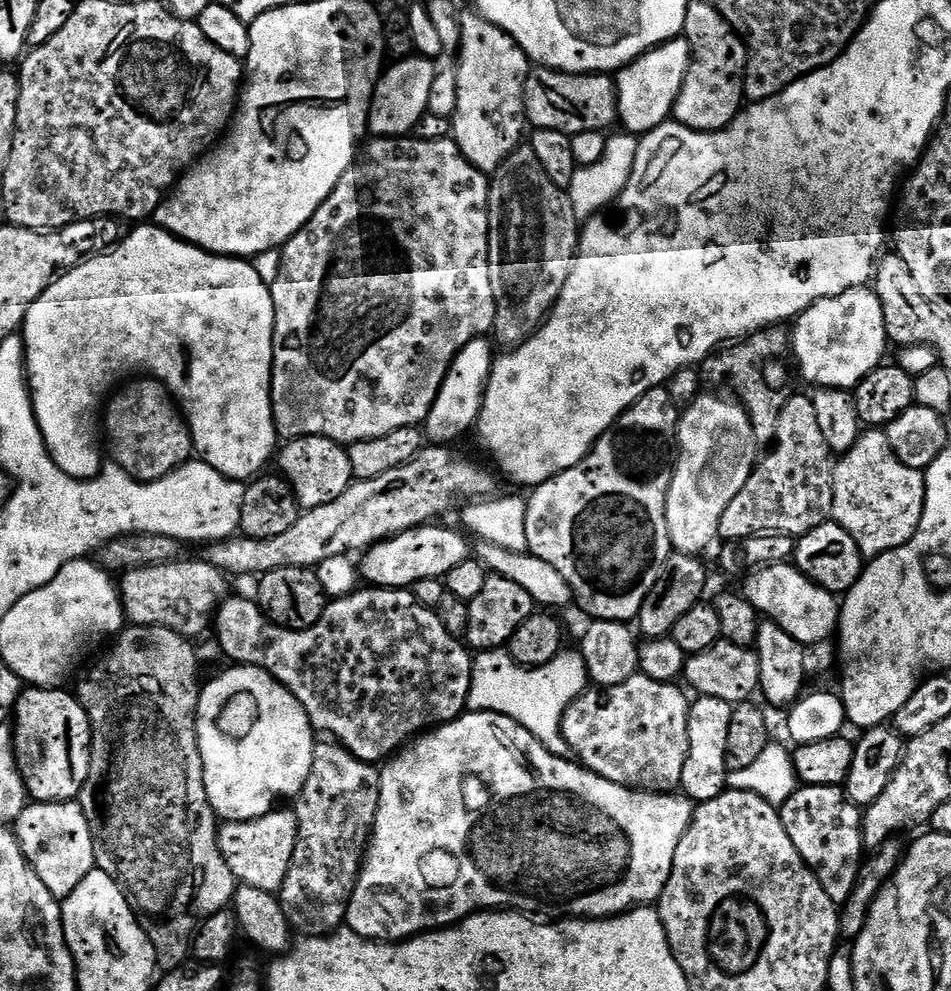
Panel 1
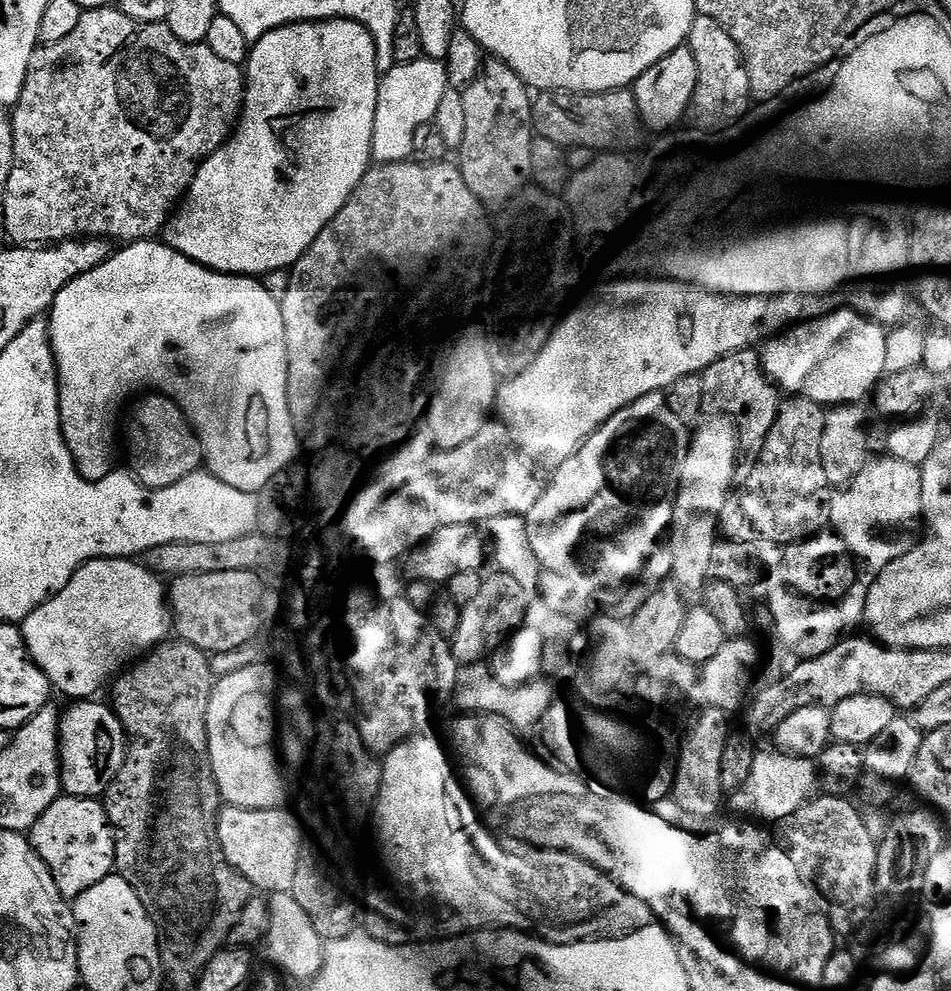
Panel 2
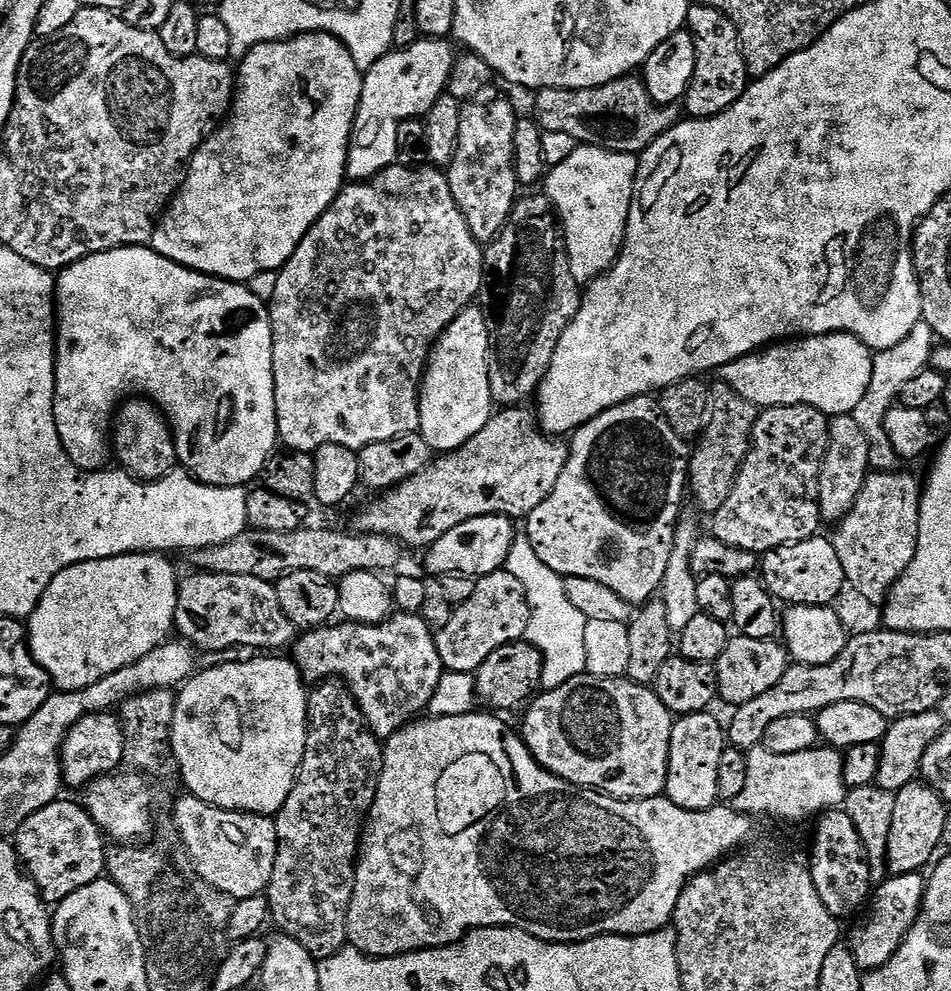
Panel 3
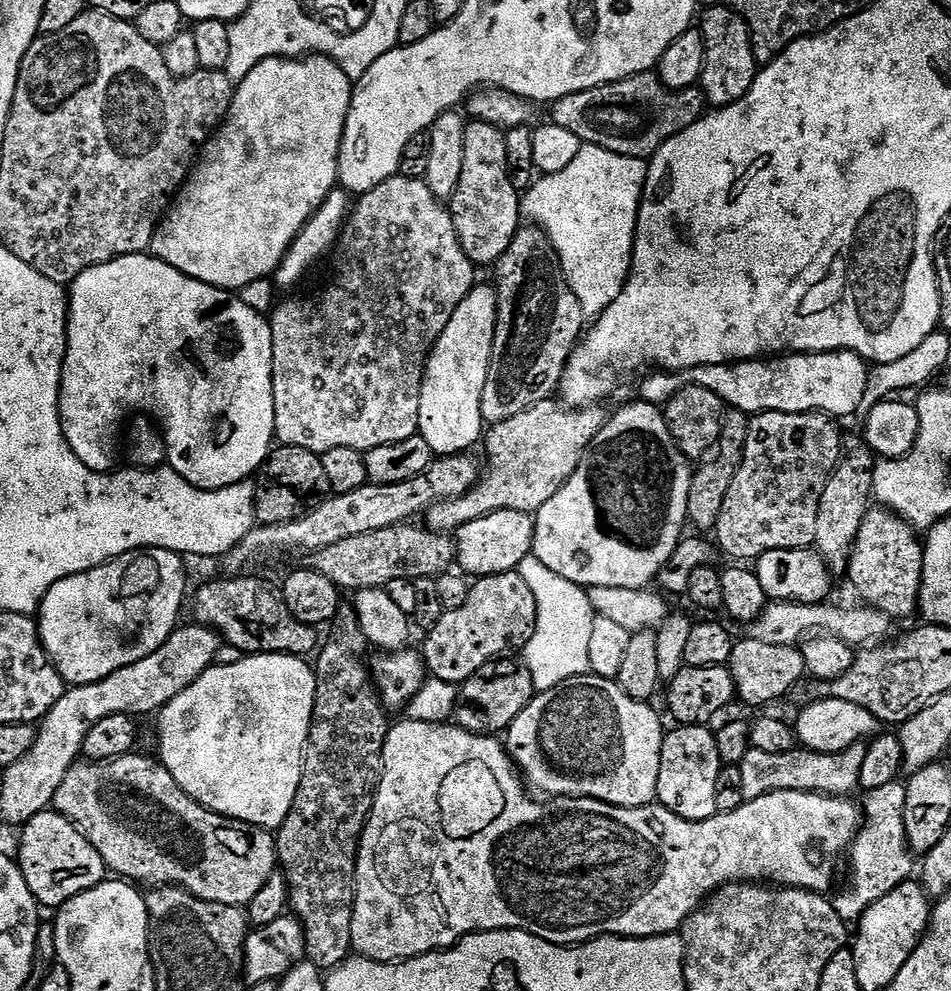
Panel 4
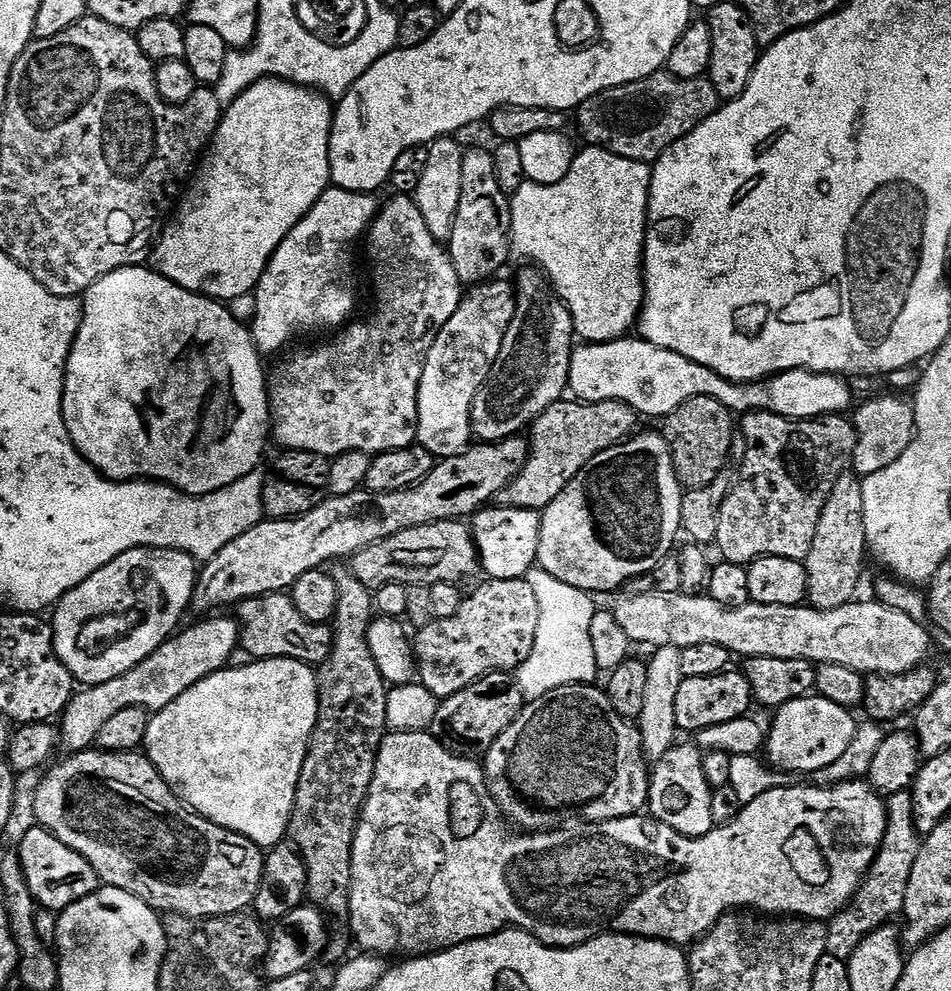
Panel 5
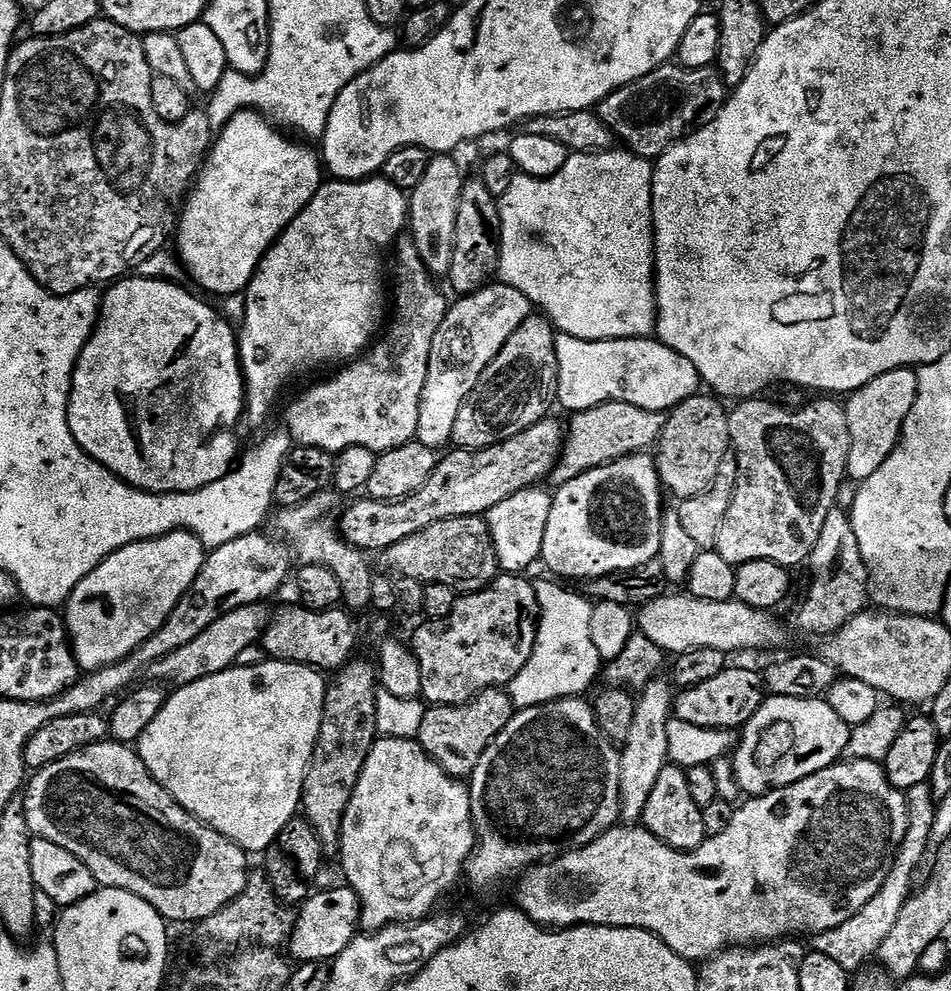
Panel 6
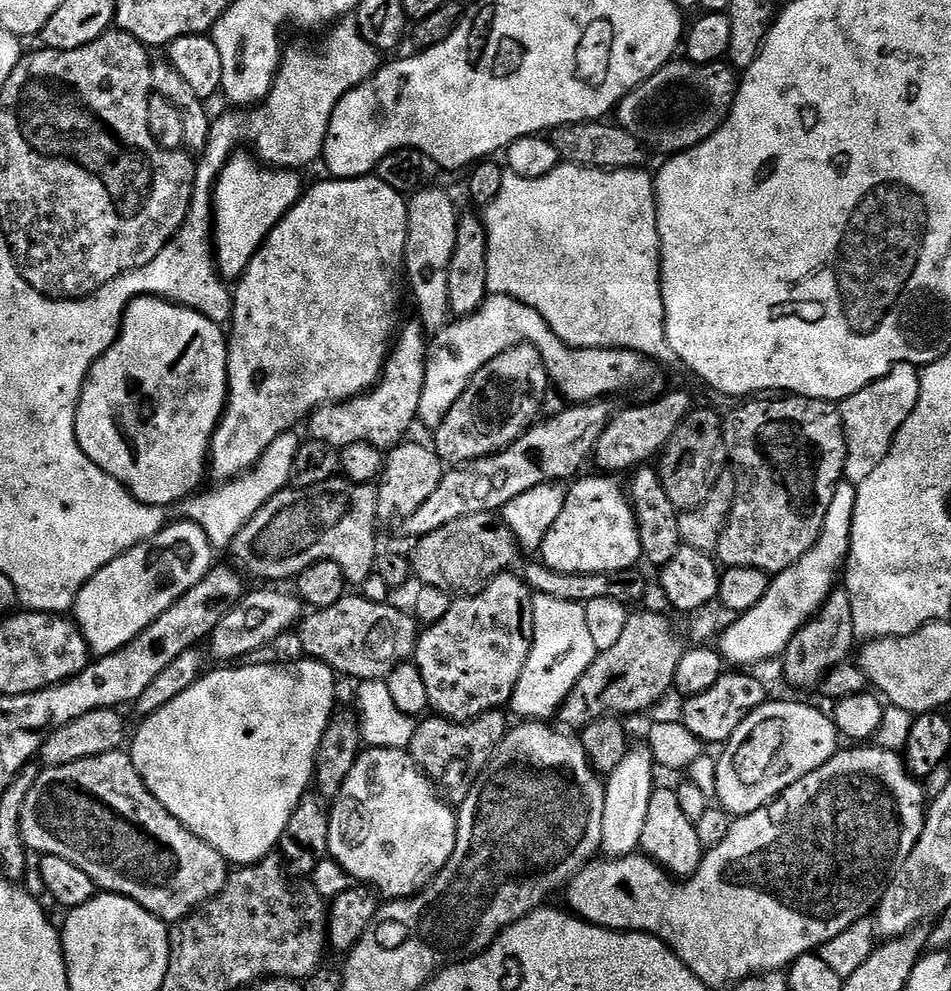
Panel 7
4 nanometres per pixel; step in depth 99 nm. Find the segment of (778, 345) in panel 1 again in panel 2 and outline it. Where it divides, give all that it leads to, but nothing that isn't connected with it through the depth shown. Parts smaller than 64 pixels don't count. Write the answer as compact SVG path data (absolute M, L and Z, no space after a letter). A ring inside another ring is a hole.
M756 350L734 352L730 356L718 358L718 362L711 364L699 375L702 378L704 416L712 418L723 414L733 421L740 439L741 457L748 460L749 465L756 464L782 403L780 389L764 375L761 353Z

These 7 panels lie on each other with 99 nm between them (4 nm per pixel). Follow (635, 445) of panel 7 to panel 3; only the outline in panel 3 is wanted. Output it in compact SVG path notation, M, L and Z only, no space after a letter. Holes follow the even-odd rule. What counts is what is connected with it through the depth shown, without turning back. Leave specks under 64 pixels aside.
M504 406L493 411L492 419L463 444L458 450L437 455L431 464L427 464L414 478L387 489L381 500L376 500L360 517L355 527L360 532L373 532L379 536L389 536L399 540L401 545L427 550L431 548L446 530L454 530L462 522L479 516L507 516L509 518L527 518L558 486L562 470L568 461L569 445L563 439L549 434L540 427L537 417L527 412L524 406Z

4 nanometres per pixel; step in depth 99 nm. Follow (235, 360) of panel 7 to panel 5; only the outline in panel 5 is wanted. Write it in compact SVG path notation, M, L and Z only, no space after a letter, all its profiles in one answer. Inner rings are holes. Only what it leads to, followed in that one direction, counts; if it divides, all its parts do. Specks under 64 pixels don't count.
M329 186L314 202L311 210L290 230L287 238L278 246L270 258L262 278L256 283L256 317L250 320L250 331L256 347L261 353L283 353L291 340L307 332L328 332L339 330L353 319L356 308L356 276L352 273L352 247L361 243L372 219L378 211L377 197L371 192L351 192L345 188Z

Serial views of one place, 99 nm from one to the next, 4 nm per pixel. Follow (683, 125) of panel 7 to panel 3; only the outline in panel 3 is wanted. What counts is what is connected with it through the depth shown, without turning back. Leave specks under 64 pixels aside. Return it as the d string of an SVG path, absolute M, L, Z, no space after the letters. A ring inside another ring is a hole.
M639 75L619 76L616 80L606 82L597 88L541 88L535 93L536 113L534 119L544 132L570 134L577 142L592 142L596 136L596 128L604 128L608 124L608 140L606 146L612 152L647 153L649 146L662 134L666 134L681 119L682 112L676 106L661 106L650 98L643 79Z

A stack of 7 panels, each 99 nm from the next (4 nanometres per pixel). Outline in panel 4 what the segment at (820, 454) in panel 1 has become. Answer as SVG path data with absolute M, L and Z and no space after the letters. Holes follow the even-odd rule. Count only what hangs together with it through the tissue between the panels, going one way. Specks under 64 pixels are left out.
M762 412L749 419L744 457L738 466L738 474L734 474L734 482L730 482L730 490L726 490L726 502L722 502L722 514L718 514L714 529L715 543L723 555L725 552L733 556L736 562L755 562L770 550L815 545L822 490L826 490L842 455L842 436L840 440L836 424L833 417L825 416L823 412Z

